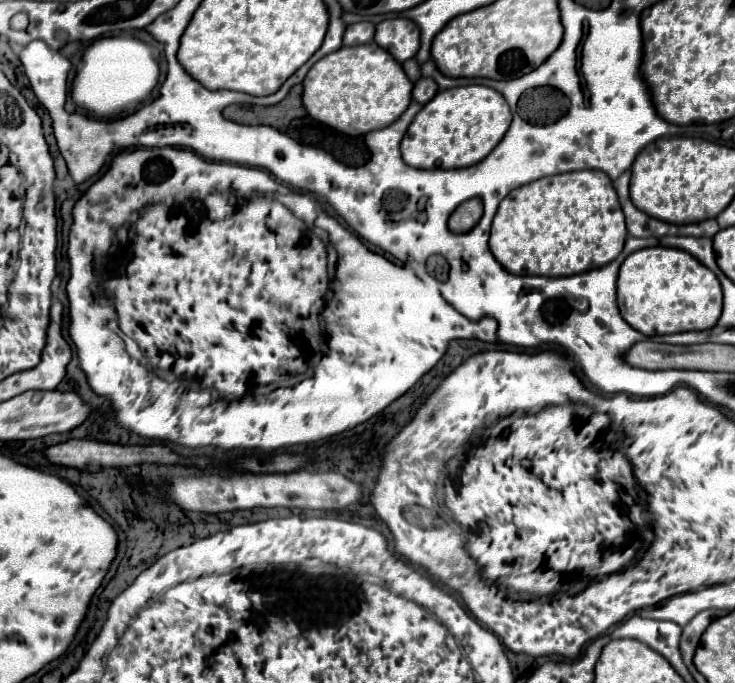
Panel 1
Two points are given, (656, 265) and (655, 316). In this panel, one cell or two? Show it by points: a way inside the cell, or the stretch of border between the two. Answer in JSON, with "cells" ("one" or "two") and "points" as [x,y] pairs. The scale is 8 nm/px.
{"cells":"one","points":[[660,296],[665,312]]}

